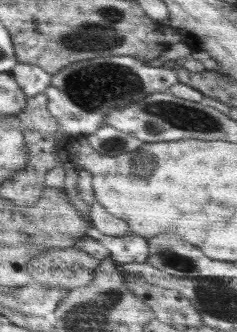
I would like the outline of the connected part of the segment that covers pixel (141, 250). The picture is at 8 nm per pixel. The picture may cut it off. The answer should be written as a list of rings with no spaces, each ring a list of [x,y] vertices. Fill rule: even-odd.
[[[92,227],[90,233],[86,235],[95,238],[102,246],[105,246],[109,250],[109,255],[122,266],[147,262],[149,256],[147,239],[136,233],[111,237]]]

